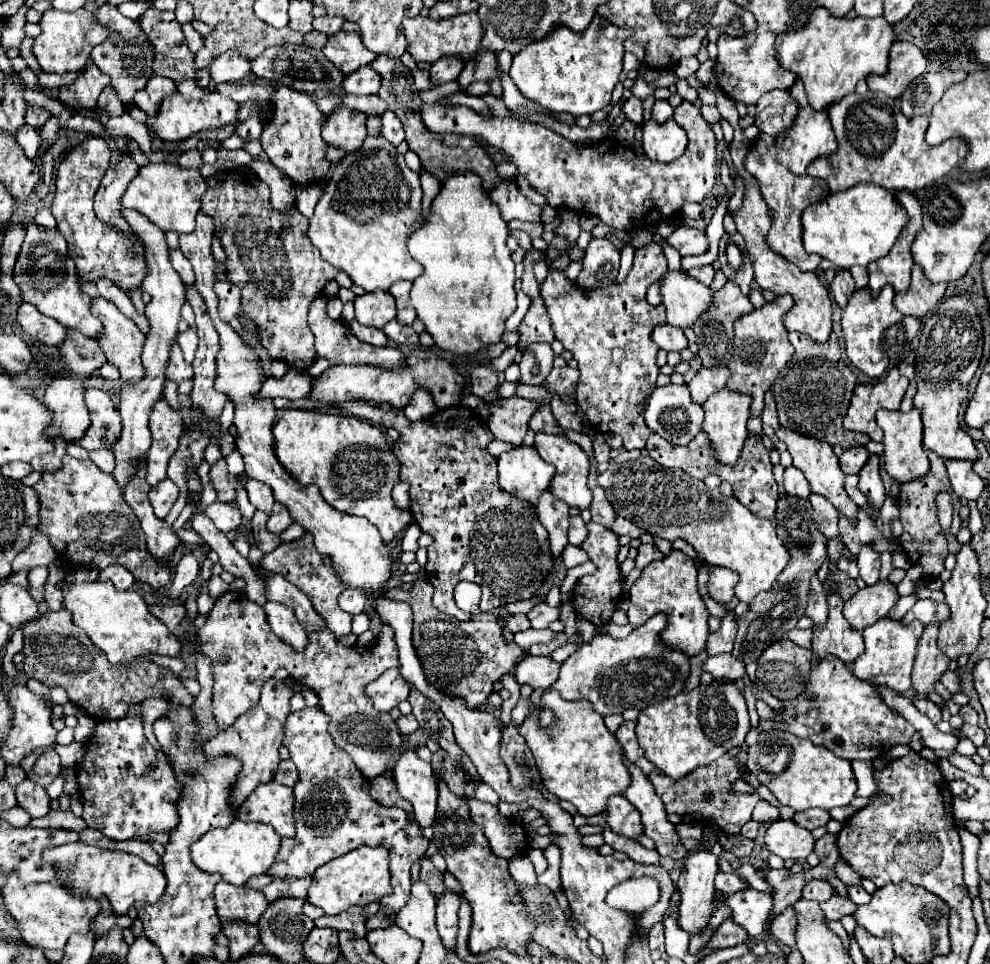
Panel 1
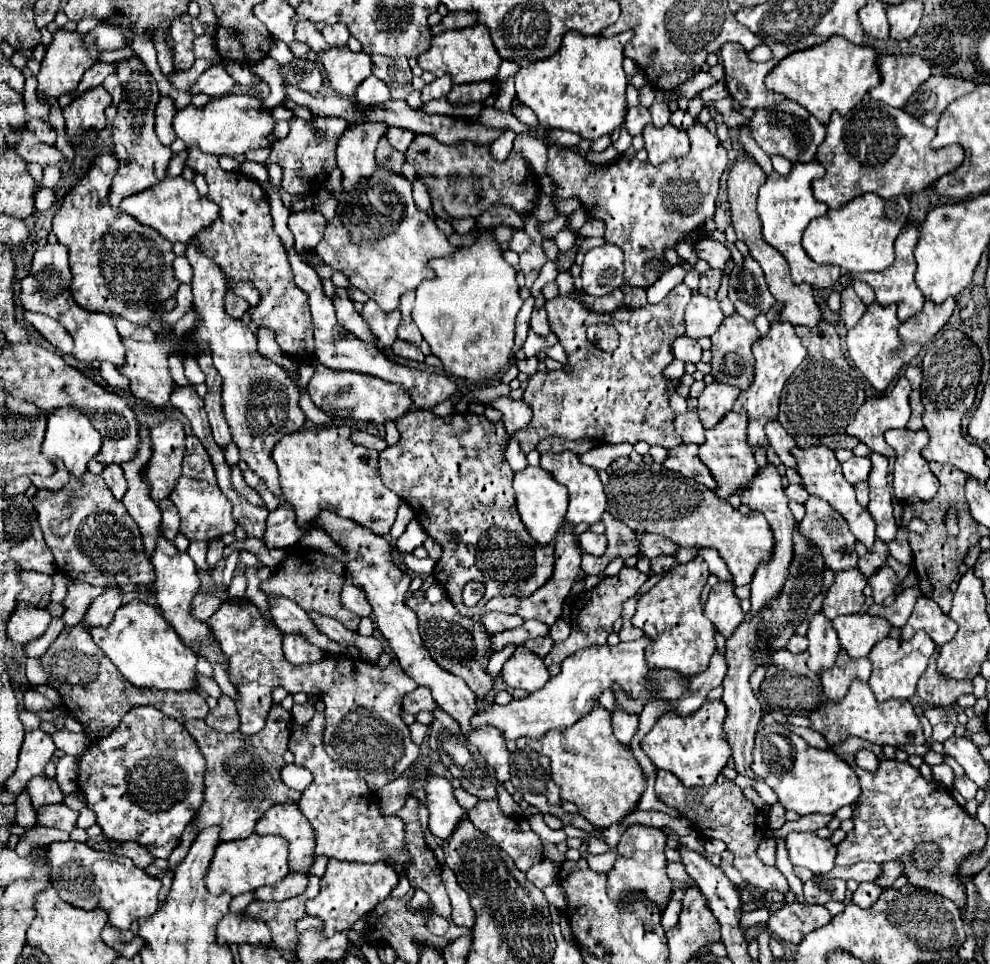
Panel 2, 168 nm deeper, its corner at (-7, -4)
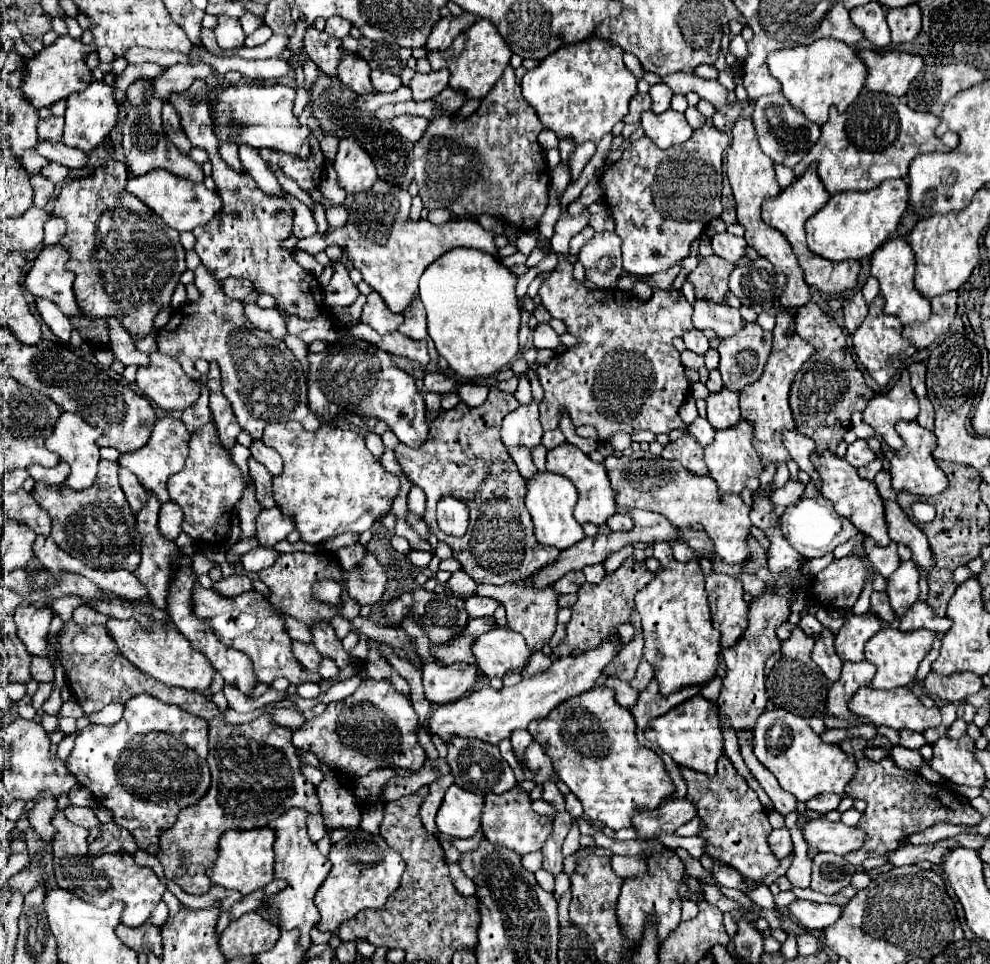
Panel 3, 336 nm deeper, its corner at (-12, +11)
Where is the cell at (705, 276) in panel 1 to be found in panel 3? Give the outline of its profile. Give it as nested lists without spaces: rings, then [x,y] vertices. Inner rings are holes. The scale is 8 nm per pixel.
[[[718,255],[704,257],[698,267],[688,275],[688,281],[694,285],[696,299],[710,299],[714,303],[726,303],[728,295],[728,277],[734,271],[734,263],[722,261]]]

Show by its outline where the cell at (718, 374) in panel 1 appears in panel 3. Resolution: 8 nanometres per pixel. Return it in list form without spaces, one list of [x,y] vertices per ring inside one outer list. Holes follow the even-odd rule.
[[[722,389],[716,395],[706,399],[708,403],[708,421],[718,429],[728,429],[740,421],[740,407],[738,407],[738,393]]]

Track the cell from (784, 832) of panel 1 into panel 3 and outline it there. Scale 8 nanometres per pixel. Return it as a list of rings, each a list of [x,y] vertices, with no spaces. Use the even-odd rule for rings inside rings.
[[[824,817],[808,821],[802,833],[810,847],[816,847],[818,851],[832,851],[836,855],[852,853],[864,843],[862,829],[848,827],[844,823],[832,823]]]

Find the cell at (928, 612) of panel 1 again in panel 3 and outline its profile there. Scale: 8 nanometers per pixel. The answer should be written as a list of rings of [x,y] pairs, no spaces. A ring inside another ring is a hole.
[[[916,601],[908,613],[900,619],[900,631],[916,631],[916,629],[930,629],[934,633],[946,633],[952,627],[952,621],[948,617],[938,617],[930,609],[928,603]]]

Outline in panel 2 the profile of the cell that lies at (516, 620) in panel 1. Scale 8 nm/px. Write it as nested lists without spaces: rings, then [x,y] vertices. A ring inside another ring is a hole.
[[[487,612],[481,618],[481,624],[487,628],[487,632],[503,632],[503,630],[513,630],[519,624],[523,624],[523,620],[519,616],[513,614],[501,614],[501,612]]]

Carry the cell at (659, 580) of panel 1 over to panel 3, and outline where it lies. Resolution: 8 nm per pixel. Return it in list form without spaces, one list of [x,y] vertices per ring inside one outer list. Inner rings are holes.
[[[674,561],[670,567],[658,571],[636,595],[636,611],[642,623],[644,659],[654,667],[660,695],[670,695],[694,685],[702,687],[716,677],[722,635],[714,629],[710,619],[704,575],[698,561]]]

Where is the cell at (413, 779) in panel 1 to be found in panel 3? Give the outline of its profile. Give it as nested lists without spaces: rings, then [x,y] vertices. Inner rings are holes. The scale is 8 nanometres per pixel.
[[[450,785],[444,803],[436,815],[440,833],[454,839],[470,839],[480,831],[480,817],[484,809],[484,797],[472,791],[464,791],[458,785]]]

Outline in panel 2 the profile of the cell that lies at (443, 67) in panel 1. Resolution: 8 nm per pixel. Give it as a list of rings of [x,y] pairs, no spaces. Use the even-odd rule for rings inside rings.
[[[441,76],[441,78],[435,78],[431,84],[427,84],[421,94],[423,94],[423,102],[429,102],[429,100],[435,100],[435,98],[441,98],[441,96],[447,96],[449,90],[453,86],[453,80],[449,80],[449,76]]]

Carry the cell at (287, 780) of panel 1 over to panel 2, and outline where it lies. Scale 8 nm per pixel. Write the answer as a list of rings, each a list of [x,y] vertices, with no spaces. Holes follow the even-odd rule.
[[[287,764],[287,766],[283,768],[283,782],[285,782],[289,788],[293,788],[293,790],[303,792],[303,790],[311,784],[311,780],[313,780],[311,772],[309,772],[307,768],[303,768],[303,766]]]

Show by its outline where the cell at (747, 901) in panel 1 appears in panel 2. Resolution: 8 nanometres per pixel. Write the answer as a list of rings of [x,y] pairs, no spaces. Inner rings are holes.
[[[785,904],[783,908],[771,912],[765,922],[765,930],[775,934],[783,942],[799,944],[809,932],[829,924],[831,914],[825,906],[811,904]]]

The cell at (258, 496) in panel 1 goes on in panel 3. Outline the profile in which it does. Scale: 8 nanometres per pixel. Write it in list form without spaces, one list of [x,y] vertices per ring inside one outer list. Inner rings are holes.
[[[252,441],[250,451],[252,451],[252,457],[256,461],[260,461],[274,477],[282,473],[282,459],[280,459],[280,455],[274,449],[266,447],[262,441]]]

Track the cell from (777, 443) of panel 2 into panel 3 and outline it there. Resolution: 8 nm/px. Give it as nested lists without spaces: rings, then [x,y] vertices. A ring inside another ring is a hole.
[[[784,431],[782,433],[782,439],[784,439],[784,447],[788,449],[790,457],[796,461],[796,465],[806,471],[810,475],[810,479],[814,481],[814,485],[820,489],[820,481],[818,481],[818,473],[812,465],[812,453],[816,451],[814,447],[814,441],[810,441],[810,437],[798,433],[798,431]]]

